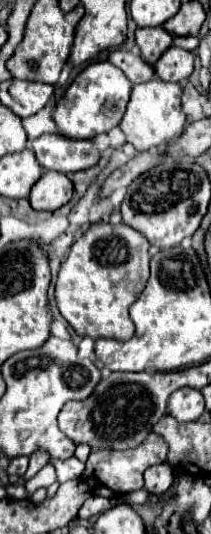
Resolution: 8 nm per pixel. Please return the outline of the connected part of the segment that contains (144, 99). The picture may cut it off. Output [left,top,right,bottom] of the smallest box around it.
[120,79,184,153]

